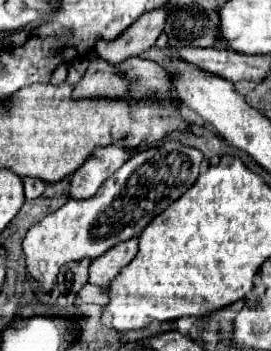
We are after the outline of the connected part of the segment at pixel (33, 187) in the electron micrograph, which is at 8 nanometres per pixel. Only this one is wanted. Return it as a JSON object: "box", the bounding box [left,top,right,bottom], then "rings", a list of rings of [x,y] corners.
{"box":[24,178,46,200],"rings":[[[24,178],[24,196],[26,200],[32,200],[32,198],[38,198],[42,196],[46,184],[42,180],[34,180],[34,178]]]}

